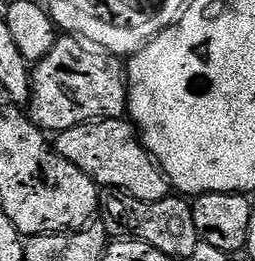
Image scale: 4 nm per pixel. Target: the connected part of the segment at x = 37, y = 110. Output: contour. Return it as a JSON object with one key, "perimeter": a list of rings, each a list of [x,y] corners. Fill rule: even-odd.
{"perimeter":[[[58,37],[47,56],[32,67],[27,113],[42,131],[60,132],[84,122],[125,118],[128,105],[127,70],[122,59],[79,37]]]}

